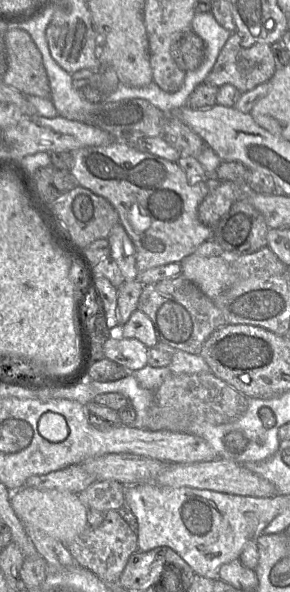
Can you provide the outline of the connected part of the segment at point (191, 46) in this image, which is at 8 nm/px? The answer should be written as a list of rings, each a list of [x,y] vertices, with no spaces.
[[[188,31],[172,45],[171,56],[183,71],[196,70],[205,57],[204,41],[193,31]]]

